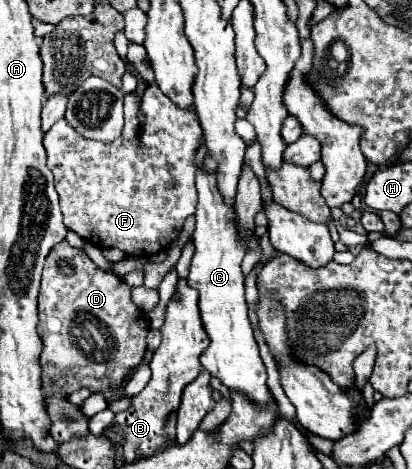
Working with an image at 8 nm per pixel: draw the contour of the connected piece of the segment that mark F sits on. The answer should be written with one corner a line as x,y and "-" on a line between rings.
147,84
143,92
141,112
145,122
141,126
141,136
125,140
123,136
117,142
99,142
79,136
79,132
69,126
65,118
55,122
45,134
43,144
47,150
47,164
55,176
55,190
61,198
61,212
65,226
77,232
83,240
99,248
119,248
127,256
153,256
165,248
181,234
183,224
189,216
195,214
197,190
195,190
195,148
199,146
203,132
199,120
193,112
177,108
169,102
167,96
155,86

